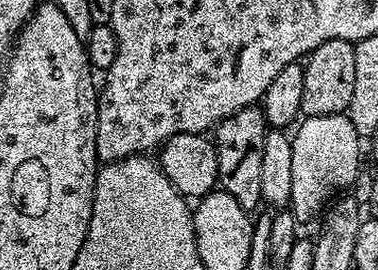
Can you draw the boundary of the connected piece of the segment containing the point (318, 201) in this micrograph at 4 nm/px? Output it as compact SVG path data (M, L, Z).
M348 114L304 116L294 128L291 155L291 197L289 209L298 224L313 220L345 188L350 188L361 170L361 138Z

